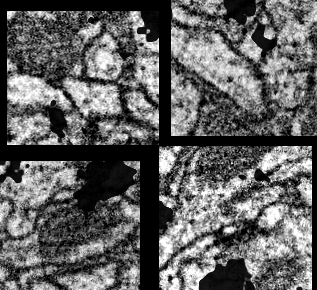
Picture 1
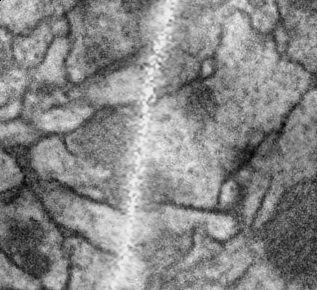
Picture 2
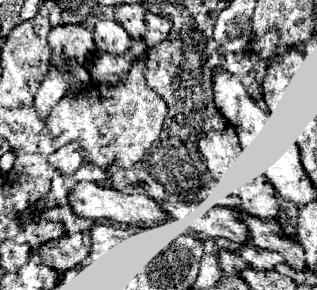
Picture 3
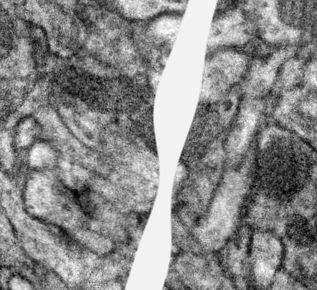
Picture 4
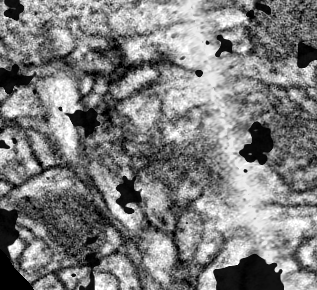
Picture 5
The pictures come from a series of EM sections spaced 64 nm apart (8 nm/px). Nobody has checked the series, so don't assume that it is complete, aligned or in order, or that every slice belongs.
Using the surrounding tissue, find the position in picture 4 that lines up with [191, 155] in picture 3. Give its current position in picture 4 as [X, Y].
[202, 113]

